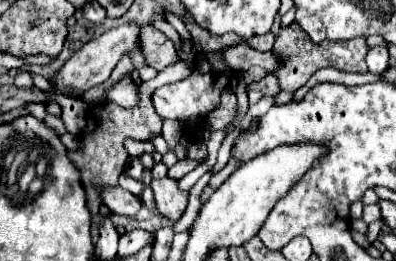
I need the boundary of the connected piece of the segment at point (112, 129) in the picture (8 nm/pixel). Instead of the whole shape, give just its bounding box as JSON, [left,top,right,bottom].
[68,61,192,215]

